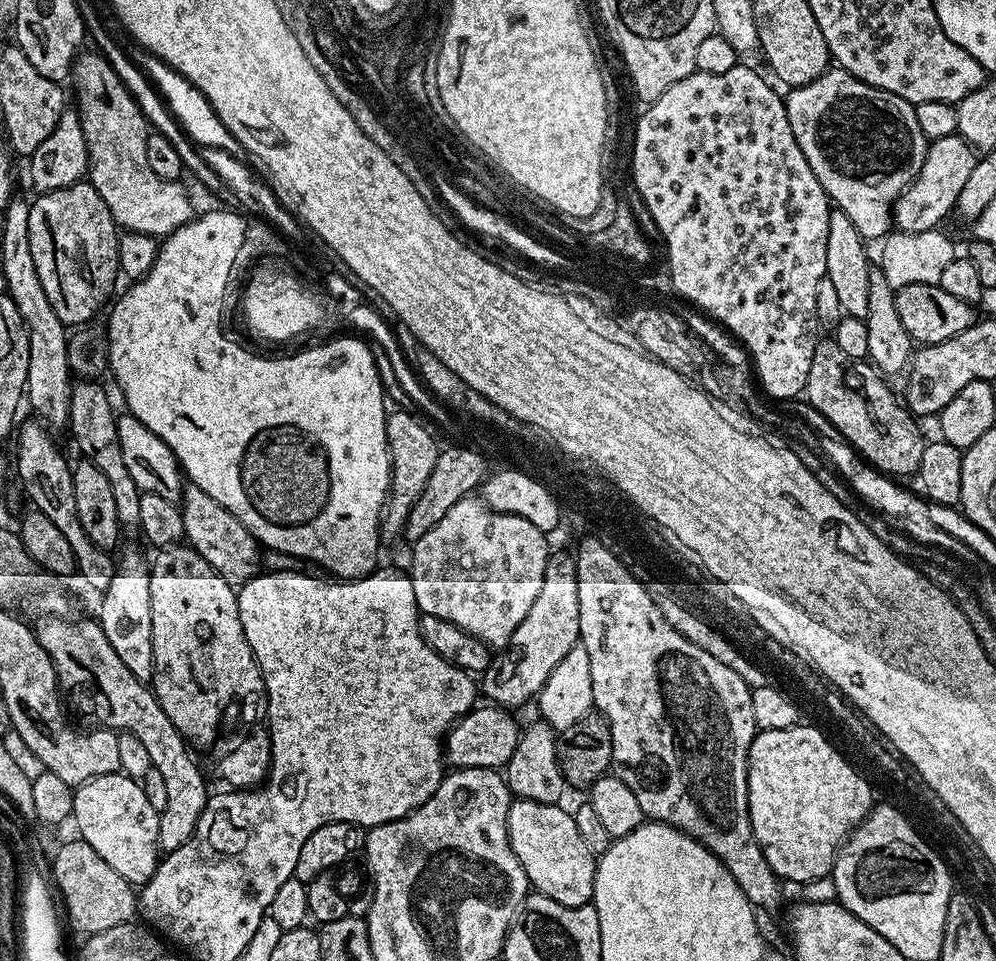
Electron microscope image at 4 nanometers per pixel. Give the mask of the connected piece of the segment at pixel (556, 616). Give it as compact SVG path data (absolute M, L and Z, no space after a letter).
M553 551L546 562L546 574L542 580L542 590L538 592L538 598L534 598L534 606L530 606L530 614L518 622L518 630L510 634L510 642L503 650L492 657L492 663L488 669L482 673L478 688L481 693L489 696L493 705L517 710L523 706L527 700L535 701L540 695L542 686L546 678L570 654L572 648L577 647L580 639L580 627L578 626L578 578L576 577L576 557L571 551Z

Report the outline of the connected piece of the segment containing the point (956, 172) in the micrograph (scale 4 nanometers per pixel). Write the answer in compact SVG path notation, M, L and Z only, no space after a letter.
M958 134L931 141L926 162L922 162L922 170L918 170L914 182L910 182L892 207L895 227L901 232L939 229L943 220L953 215L958 194L962 194L962 186L966 186L970 170L974 170L977 159L972 145Z

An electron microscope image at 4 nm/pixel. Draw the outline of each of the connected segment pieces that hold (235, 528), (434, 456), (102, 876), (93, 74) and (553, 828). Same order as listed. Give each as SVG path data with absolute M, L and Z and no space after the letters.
M195 486L185 487L182 497L182 522L184 523L184 540L187 547L194 549L225 582L239 586L253 580L262 568L262 548L256 539L238 522L230 510L226 510L210 494Z
M411 411L388 412L388 451L392 453L392 486L380 518L380 539L385 545L401 543L406 518L410 518L422 490L426 490L430 474L434 474L434 466L442 451L441 445L436 445L431 430L422 421L415 420L414 416Z
M68 840L56 852L52 860L51 879L56 879L58 896L64 899L64 908L68 911L68 920L83 934L110 930L110 926L129 923L132 915L138 912L138 896L133 885L129 884L118 870L113 870L84 840Z
M91 50L81 51L76 57L76 62L72 66L70 73L71 79L76 79L76 104L75 107L80 113L80 121L82 122L82 130L86 134L86 146L88 147L88 174L87 179L90 181L94 190L98 190L98 194L102 198L102 202L106 202L106 206L112 215L112 221L116 223L125 232L137 232L138 234L150 234L157 238L163 238L172 233L178 226L185 224L187 220L192 219L194 209L192 209L192 200L188 197L188 192L183 188L183 183L180 180L163 180L158 178L158 174L154 174L154 170L150 170L150 166L146 163L146 138L150 131L150 125L144 118L144 111L137 106L136 100L130 93L128 87L118 78L118 74L108 64L108 59L100 55L99 51Z
M513 799L508 811L508 841L522 862L522 870L526 870L529 885L539 895L554 898L562 906L582 906L591 901L598 856L583 841L571 811L560 804Z

